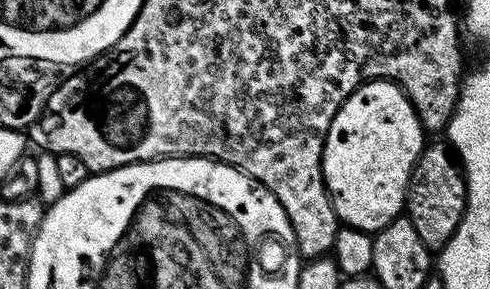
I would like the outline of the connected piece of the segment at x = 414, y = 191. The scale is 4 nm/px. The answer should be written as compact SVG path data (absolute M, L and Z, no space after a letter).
M430 141L425 146L410 174L409 186L406 188L404 213L415 224L415 232L423 244L431 252L439 252L455 236L455 228L465 215L465 197L468 188L465 187L465 171L461 165L457 151L448 141Z

